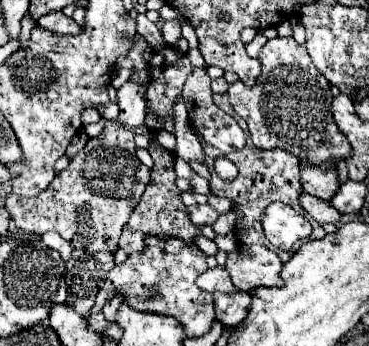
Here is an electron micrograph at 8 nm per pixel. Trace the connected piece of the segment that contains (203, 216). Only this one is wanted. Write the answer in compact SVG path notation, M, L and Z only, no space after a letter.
M207 204L205 206L189 206L189 218L193 218L193 222L197 226L205 226L205 224L211 226L217 220L217 216L219 216L219 212Z

